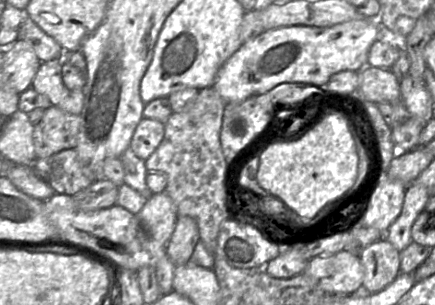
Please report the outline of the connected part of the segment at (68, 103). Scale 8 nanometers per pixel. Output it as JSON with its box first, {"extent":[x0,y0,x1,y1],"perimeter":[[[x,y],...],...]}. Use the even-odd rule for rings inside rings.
{"extent":[31,60,84,115],"perimeter":[[[62,60],[41,62],[33,78],[31,87],[38,93],[45,95],[51,105],[70,114],[79,115],[84,103],[84,90],[69,89],[62,80]]]}

